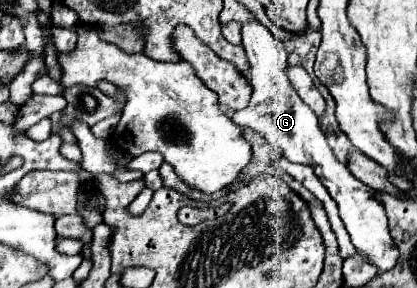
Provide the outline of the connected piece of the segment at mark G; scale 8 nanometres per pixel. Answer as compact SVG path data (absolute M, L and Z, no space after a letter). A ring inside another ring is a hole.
M251 20L243 24L243 48L247 52L249 60L250 83L253 87L251 102L247 108L233 112L233 122L239 126L249 126L269 142L283 148L283 156L293 163L313 166L315 174L321 178L323 186L329 190L333 200L339 204L339 216L351 236L353 246L369 256L369 260L377 266L379 272L387 272L395 266L399 258L399 250L395 248L395 242L391 240L391 232L387 230L387 212L383 210L383 202L379 202L379 196L369 186L363 186L345 164L337 162L333 156L325 134L319 130L317 116L313 110L295 94L291 80L287 78L287 50L281 46L281 42L269 32L267 26L263 26L259 20ZM263 102L263 112L251 108L259 108L257 104ZM291 144L291 146L287 146ZM299 152L306 152L300 155Z

